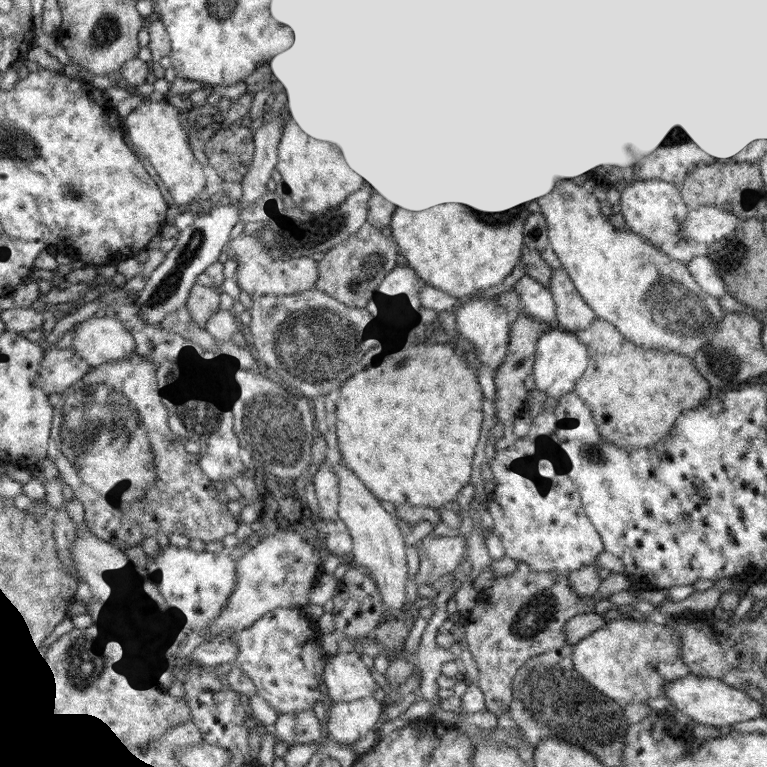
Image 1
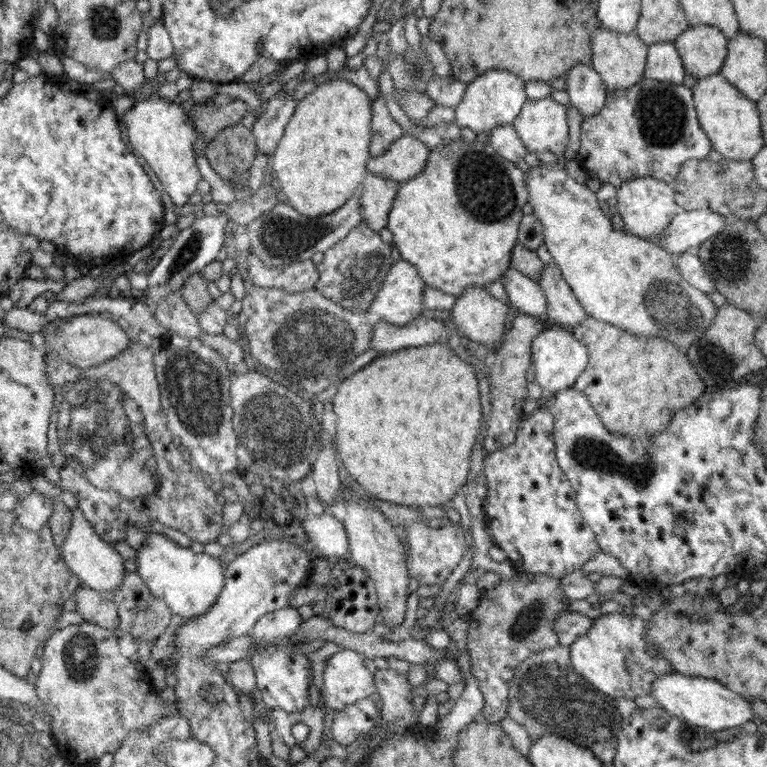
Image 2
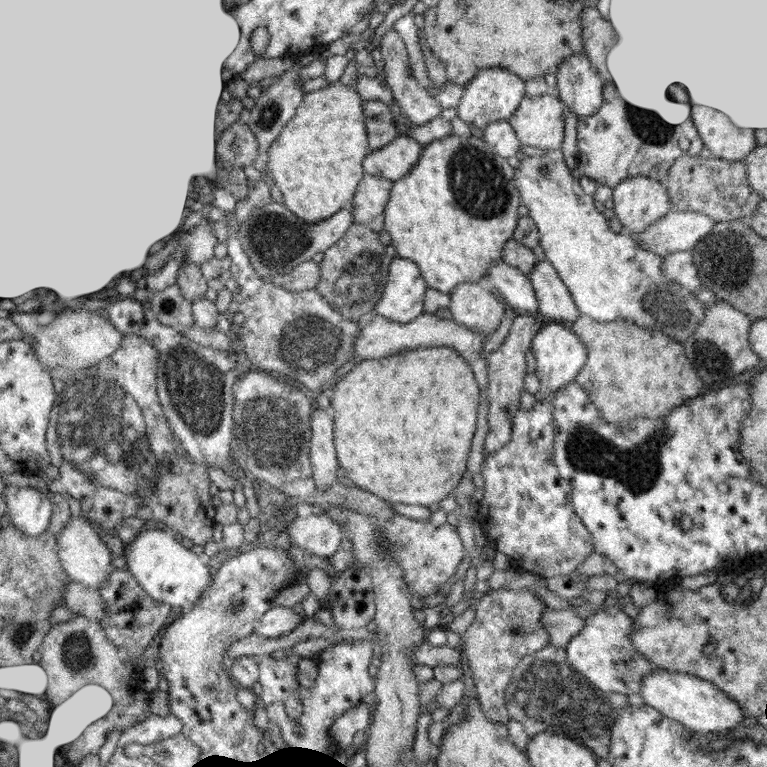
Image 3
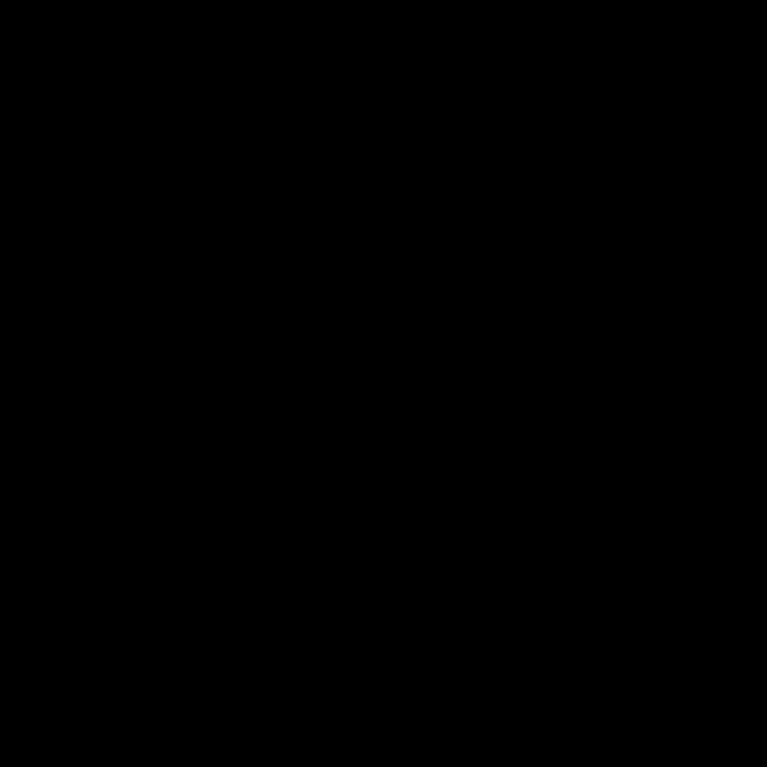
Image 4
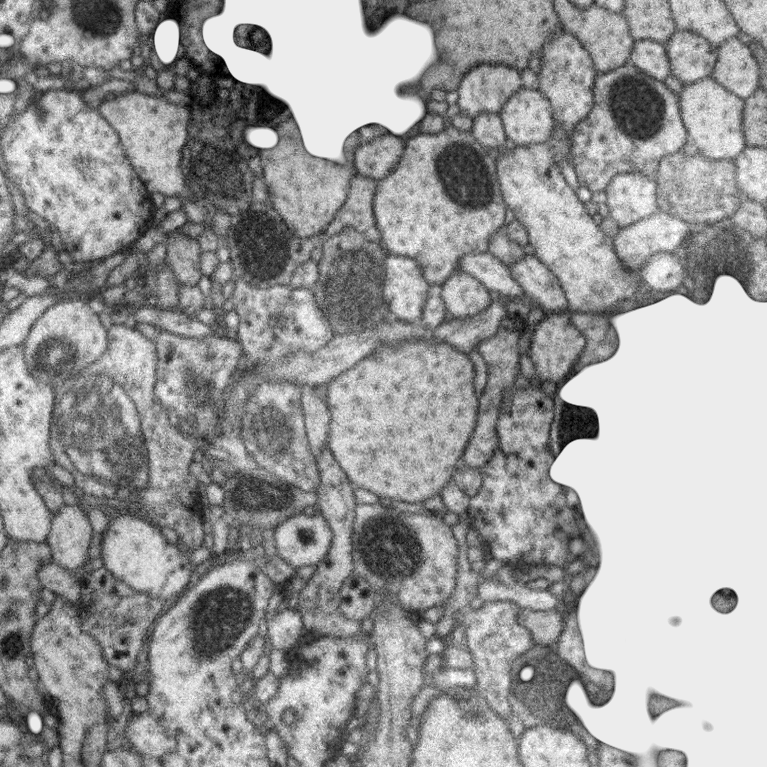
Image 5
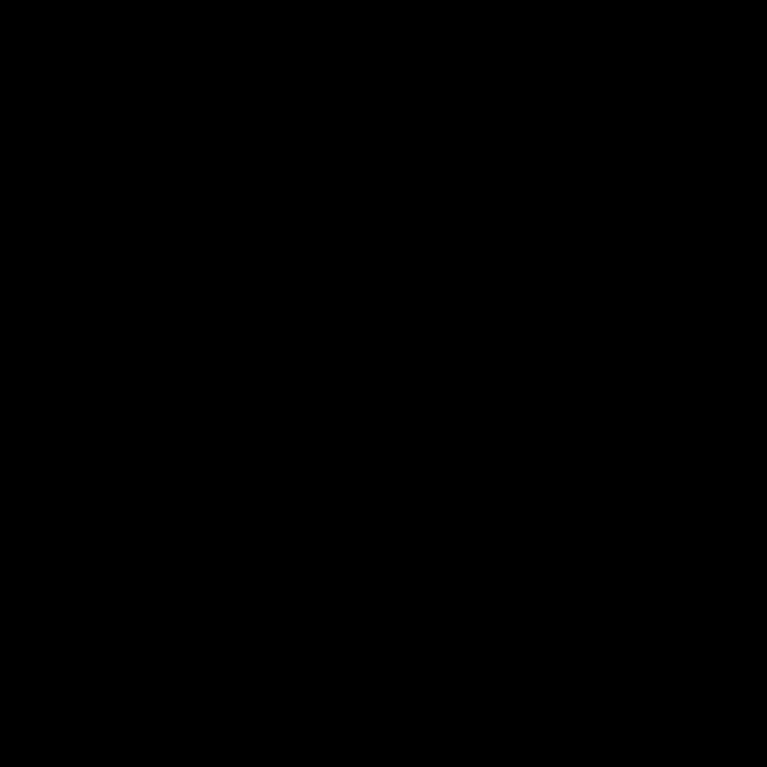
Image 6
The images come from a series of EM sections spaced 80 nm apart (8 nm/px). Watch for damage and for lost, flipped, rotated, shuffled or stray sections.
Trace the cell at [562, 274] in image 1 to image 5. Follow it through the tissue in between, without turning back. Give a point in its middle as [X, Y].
[543, 286]

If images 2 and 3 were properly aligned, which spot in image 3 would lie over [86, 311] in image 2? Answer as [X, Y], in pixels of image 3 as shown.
[86, 311]

